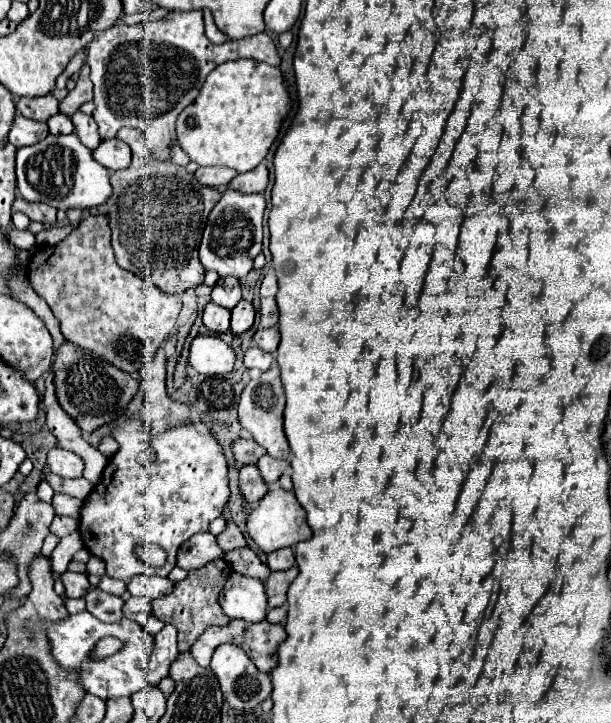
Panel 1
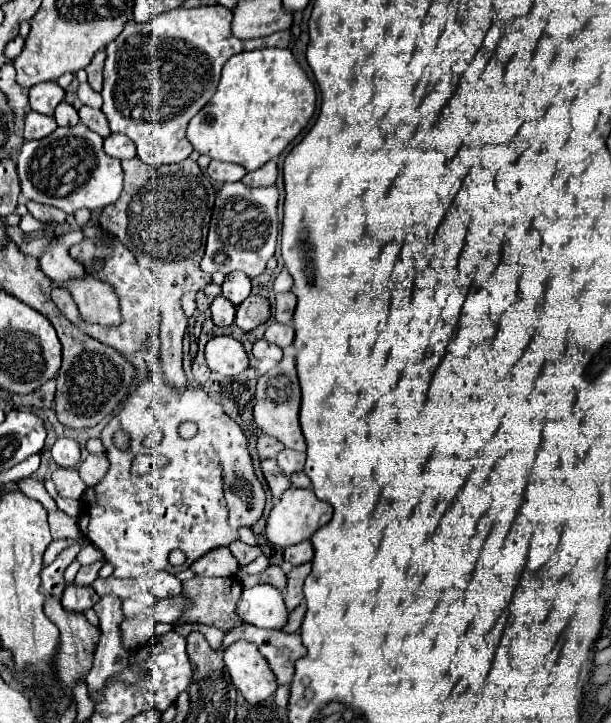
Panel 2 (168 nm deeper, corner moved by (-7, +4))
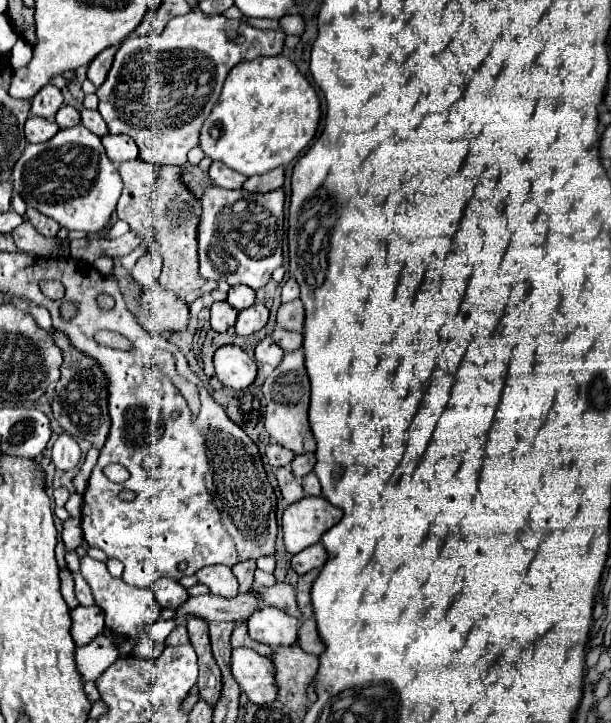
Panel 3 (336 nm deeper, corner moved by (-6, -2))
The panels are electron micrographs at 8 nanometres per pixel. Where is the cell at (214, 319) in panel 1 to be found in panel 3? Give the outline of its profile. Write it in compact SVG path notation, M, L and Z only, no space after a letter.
M214 302L210 308L210 324L216 332L226 332L236 322L236 310L228 302Z

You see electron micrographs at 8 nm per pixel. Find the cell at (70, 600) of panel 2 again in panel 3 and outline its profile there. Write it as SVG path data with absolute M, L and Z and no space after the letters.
M76 606L70 610L72 618L72 638L76 646L88 644L94 636L98 636L104 630L104 614L98 610L98 606Z

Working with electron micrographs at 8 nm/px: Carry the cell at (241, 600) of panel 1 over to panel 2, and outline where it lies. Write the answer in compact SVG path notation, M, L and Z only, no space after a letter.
M269 584L245 588L237 604L237 614L247 624L253 624L257 628L277 628L277 630L281 630L289 618L283 594L277 588L271 588Z

